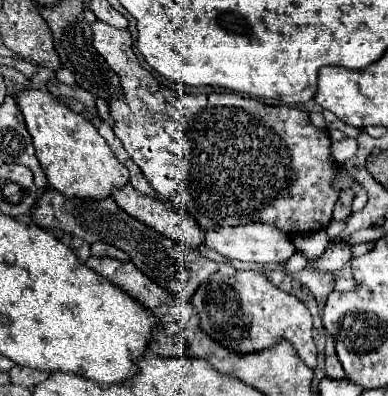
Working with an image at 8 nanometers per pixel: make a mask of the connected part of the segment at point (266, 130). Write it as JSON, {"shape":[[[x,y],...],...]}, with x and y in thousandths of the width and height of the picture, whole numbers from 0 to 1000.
{"shape":[[[245,53],[235,58],[240,73],[240,119],[250,124],[250,134],[276,154],[276,164],[307,189],[312,205],[312,225],[317,240],[281,255],[281,285],[296,306],[296,341],[312,351],[322,381],[332,386],[332,396],[343,402],[343,412],[358,417],[358,427],[369,432],[374,452],[384,457],[384,467],[394,472],[394,482],[405,487],[405,497],[415,508],[430,508],[441,518],[456,518],[446,528],[477,533],[487,538],[523,583],[539,578],[564,578],[564,573],[585,573],[585,568],[637,568],[642,558],[673,558],[673,563],[698,563],[714,578],[724,578],[729,588],[812,588],[812,583],[832,583],[848,558],[853,558],[853,533],[874,503],[874,477],[863,477],[863,447],[879,432],[879,417],[863,407],[863,396],[853,391],[853,351],[843,326],[817,326],[796,311],[796,285],[776,280],[765,270],[735,270],[735,265],[683,265],[662,250],[631,245],[631,240],[611,240],[611,235],[534,235],[534,240],[487,240],[472,230],[451,230],[436,220],[415,220],[405,210],[405,199],[374,179],[363,169],[363,159],[353,154],[348,134],[338,129],[338,88],[327,73],[296,73],[286,63],[271,63],[265,53]]]}

